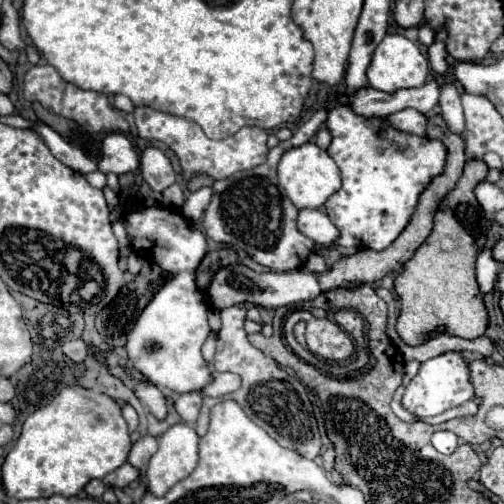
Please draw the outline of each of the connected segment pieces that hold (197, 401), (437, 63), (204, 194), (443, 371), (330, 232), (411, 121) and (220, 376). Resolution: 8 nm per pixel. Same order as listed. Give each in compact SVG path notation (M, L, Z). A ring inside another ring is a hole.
M185 392L185 394L179 394L179 398L173 402L173 406L187 424L193 424L199 416L201 402L203 402L201 392Z
M439 30L437 36L435 36L435 42L429 46L429 62L431 62L431 68L439 74L445 74L449 70L449 64L447 64L447 52L445 52L445 30Z
M201 188L201 190L193 192L193 194L189 194L189 198L185 200L185 204L181 208L183 210L183 216L189 222L197 224L201 220L201 216L203 216L203 212L205 212L211 196L213 196L213 190L211 188Z
M447 352L443 356L437 356L437 358L421 364L419 374L407 384L401 402L403 407L412 414L433 416L433 414L443 413L443 410L449 410L453 406L459 406L471 398L473 398L473 384L469 380L467 360L459 352ZM417 392L419 392L419 396L417 396ZM415 396L423 398L419 406L415 406L415 402L411 402L411 398L415 398Z
M301 210L299 212L299 230L317 242L321 248L329 248L339 238L337 226L329 220L323 210Z
M405 108L401 112L395 112L387 118L397 130L403 130L403 132L411 132L411 134L417 134L417 136L423 136L425 134L425 128L427 128L427 116L417 112L415 108Z
M213 372L213 380L203 388L205 396L225 396L241 386L241 378L229 372Z

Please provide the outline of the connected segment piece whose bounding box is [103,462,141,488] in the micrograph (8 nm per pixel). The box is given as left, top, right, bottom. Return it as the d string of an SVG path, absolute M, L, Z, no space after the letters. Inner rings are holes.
M125 462L123 466L119 466L117 470L113 470L111 474L107 474L103 478L105 486L119 486L119 488L125 488L127 484L131 484L133 480L141 478L141 470L139 468L133 468L129 462Z

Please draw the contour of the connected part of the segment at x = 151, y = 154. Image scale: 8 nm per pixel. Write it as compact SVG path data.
M147 148L141 154L141 176L155 192L163 192L177 180L169 158L159 148Z

